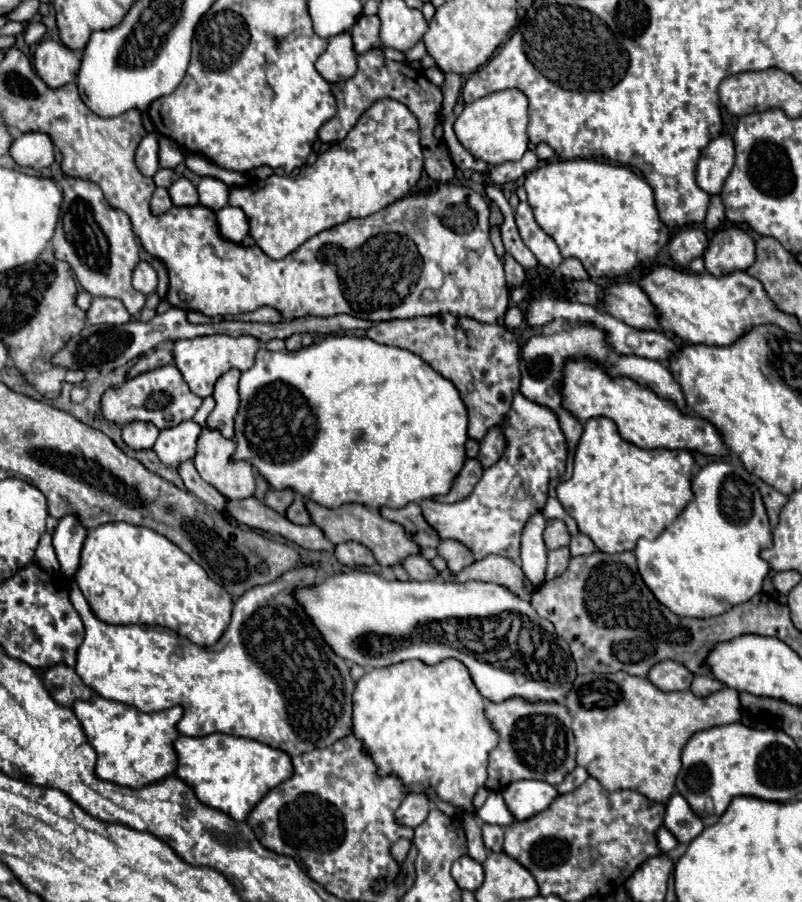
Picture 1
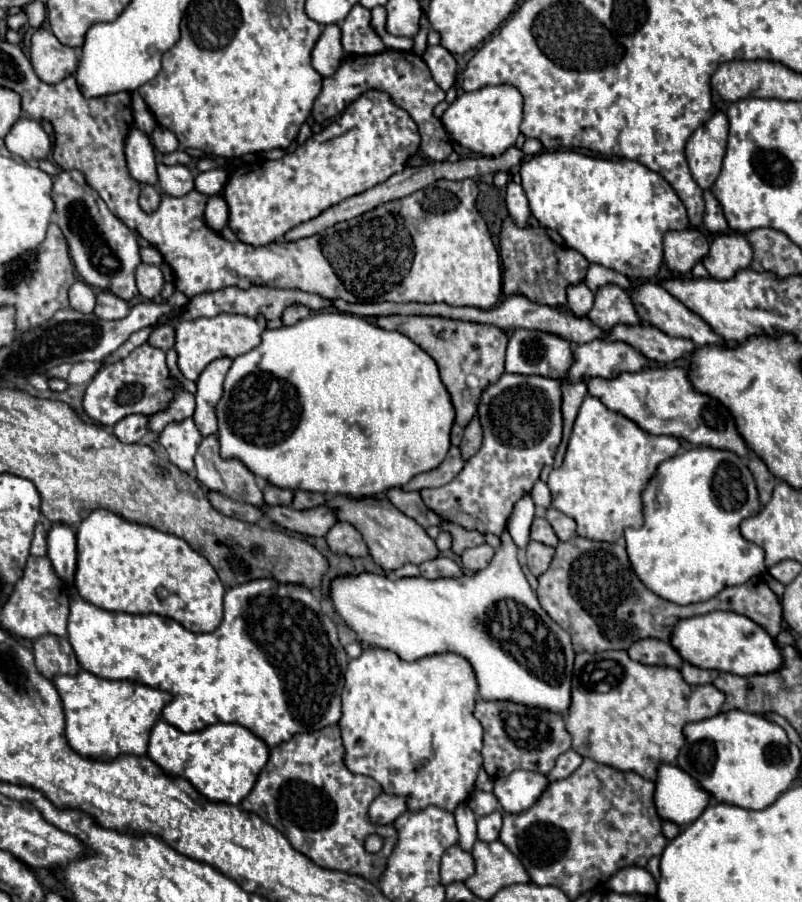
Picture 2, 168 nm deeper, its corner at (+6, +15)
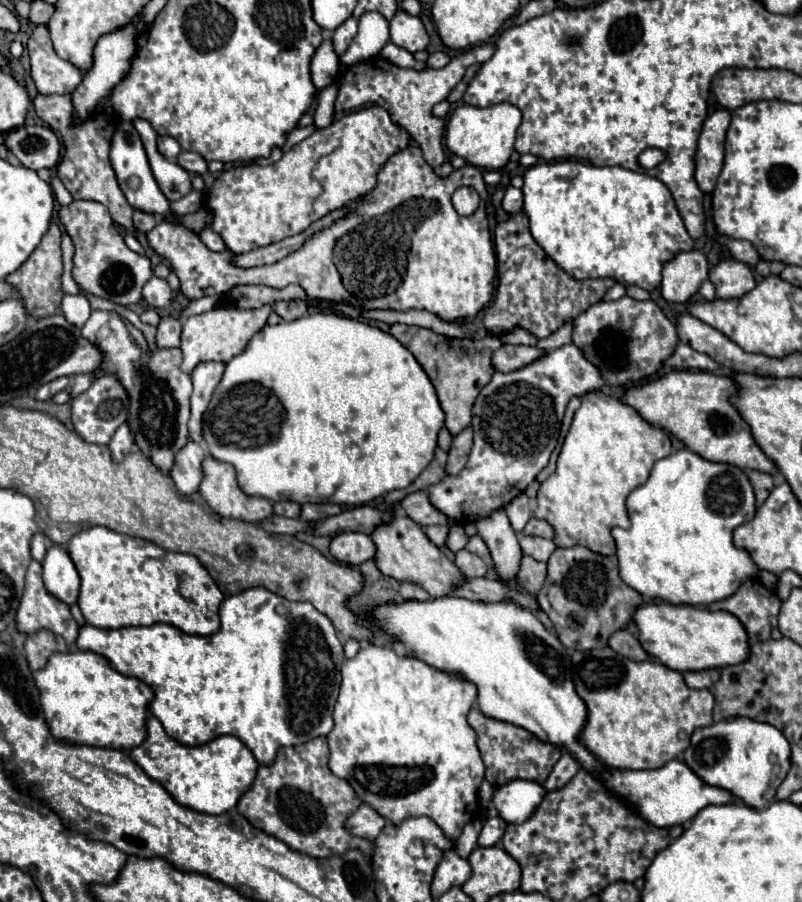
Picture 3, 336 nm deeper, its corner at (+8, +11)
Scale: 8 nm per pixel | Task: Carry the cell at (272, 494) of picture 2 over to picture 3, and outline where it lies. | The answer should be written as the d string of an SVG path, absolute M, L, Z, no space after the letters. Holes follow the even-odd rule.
M274 502L274 514L282 514L286 518L298 518L300 516L300 504L298 502Z

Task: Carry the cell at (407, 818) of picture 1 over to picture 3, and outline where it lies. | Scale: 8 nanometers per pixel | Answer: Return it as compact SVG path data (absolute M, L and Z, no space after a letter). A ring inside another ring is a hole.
M360 804L360 808L346 820L348 830L354 836L366 838L366 840L376 840L376 836L382 832L386 820L368 804Z

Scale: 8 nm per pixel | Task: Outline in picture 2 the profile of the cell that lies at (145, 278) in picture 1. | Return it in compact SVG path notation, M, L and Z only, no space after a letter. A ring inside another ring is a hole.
M140 264L136 270L136 284L140 290L140 296L144 300L154 300L164 286L164 276L160 272L158 266L150 266L150 264Z

